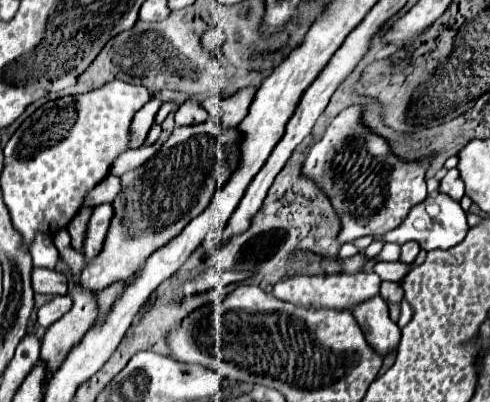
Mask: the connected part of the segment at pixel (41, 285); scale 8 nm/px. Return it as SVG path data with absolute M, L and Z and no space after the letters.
M32 269L32 287L36 293L44 295L66 295L68 293L68 279L66 275L54 269Z

